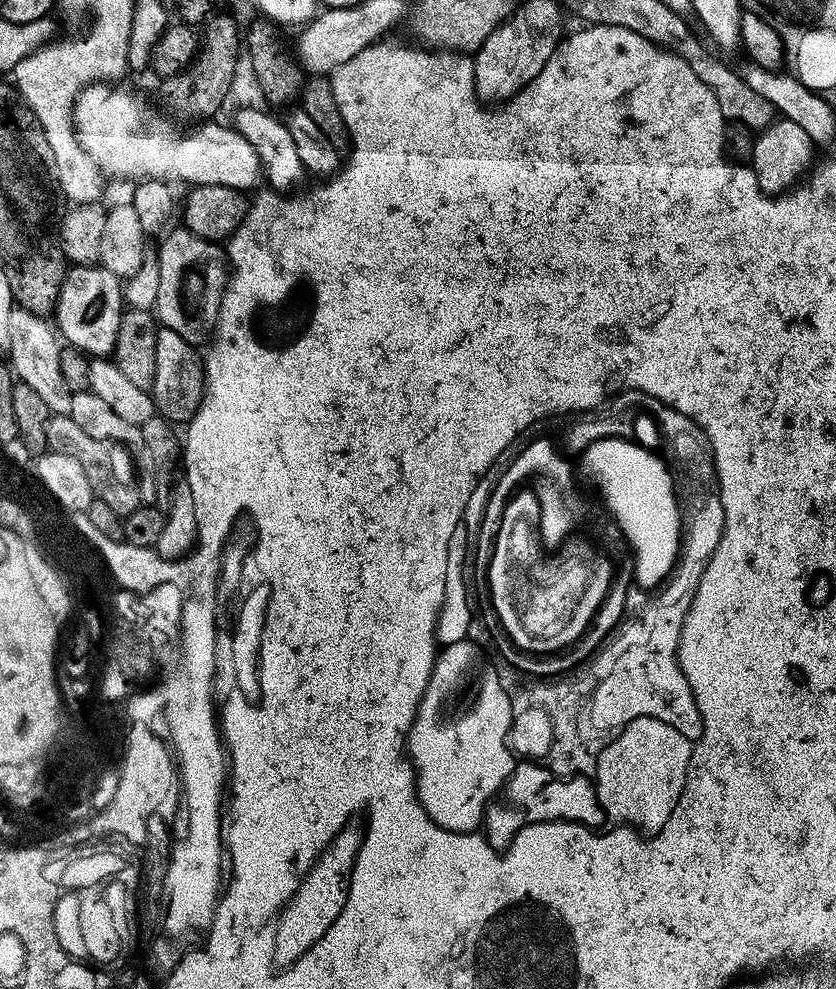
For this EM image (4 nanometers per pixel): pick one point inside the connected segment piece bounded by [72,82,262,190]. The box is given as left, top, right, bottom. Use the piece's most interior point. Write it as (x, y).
(123, 139)

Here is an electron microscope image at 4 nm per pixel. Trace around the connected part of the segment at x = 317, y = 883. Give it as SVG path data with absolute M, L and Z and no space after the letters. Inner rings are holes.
M349 826L341 830L310 869L292 899L284 905L286 912L279 933L279 959L292 960L301 949L307 948L320 933L330 930L330 926L342 914L342 906L348 897L348 879L352 877L352 867L360 852L361 833Z

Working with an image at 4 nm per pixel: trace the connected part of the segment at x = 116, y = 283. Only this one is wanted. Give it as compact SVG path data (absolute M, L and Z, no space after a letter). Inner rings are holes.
M72 266L69 267L68 273L64 275L62 290L58 294L54 324L58 329L59 335L71 347L82 350L92 358L108 358L116 351L120 317L124 315L125 311L126 305L121 277L116 276L112 271L103 266Z

